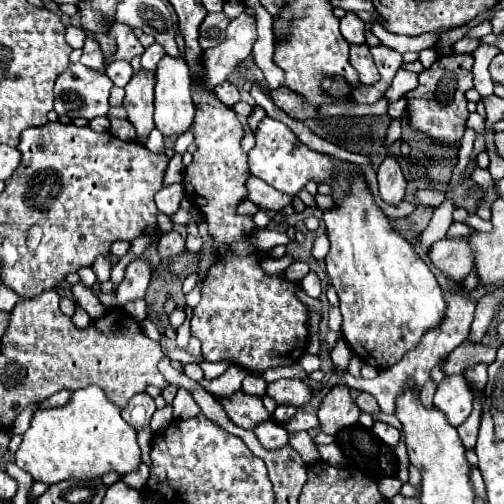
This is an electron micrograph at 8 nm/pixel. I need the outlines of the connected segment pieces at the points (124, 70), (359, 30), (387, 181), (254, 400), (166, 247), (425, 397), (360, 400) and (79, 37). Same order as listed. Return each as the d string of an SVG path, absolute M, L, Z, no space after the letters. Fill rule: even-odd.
M115 61L115 63L111 63L111 67L105 69L105 73L111 77L111 81L117 87L125 87L133 75L133 67L129 61Z
M351 11L341 19L341 35L351 45L363 45L365 43L365 23L357 19Z
M393 157L383 159L383 163L377 169L377 183L379 183L379 195L387 205L399 205L405 197L407 181L399 169L399 163Z
M237 391L227 399L219 399L219 403L223 405L227 417L243 429L255 429L255 425L269 419L263 401L257 395L247 395L243 391Z
M169 231L169 233L163 233L159 237L159 243L157 243L157 253L159 257L165 261L177 253L185 251L185 239L177 233L177 231Z
M431 379L427 381L427 385L423 385L423 389L421 389L421 401L423 401L425 407L433 407L433 395L435 395L435 389L437 389L437 385L435 385Z
M359 393L359 397L355 399L355 403L357 403L357 407L359 407L361 411L365 411L365 413L379 413L379 411L381 411L379 405L377 405L377 401L375 401L369 393Z
M74 26L66 28L65 39L72 49L82 49L85 38L86 34L82 29Z

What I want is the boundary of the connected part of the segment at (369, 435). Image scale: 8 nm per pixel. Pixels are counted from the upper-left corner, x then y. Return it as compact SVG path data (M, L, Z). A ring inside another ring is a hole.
M353 425L335 435L335 443L347 457L347 463L361 471L365 477L379 481L383 477L395 477L399 471L395 449L379 441L373 431L363 425Z

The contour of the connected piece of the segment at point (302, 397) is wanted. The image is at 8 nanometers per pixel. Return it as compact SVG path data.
M279 379L267 385L267 395L271 395L279 405L301 407L313 397L313 391L301 379Z

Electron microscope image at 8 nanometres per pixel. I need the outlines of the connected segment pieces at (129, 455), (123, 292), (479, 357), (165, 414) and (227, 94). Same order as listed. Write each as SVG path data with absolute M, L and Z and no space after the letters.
M89 385L75 391L65 407L35 411L15 453L15 461L21 469L31 473L33 481L53 485L67 479L87 481L109 471L121 475L137 471L141 451L137 445L137 433L127 425L127 421L123 421L121 409L107 401L101 389Z
M135 259L135 261L131 261L127 265L125 279L121 281L117 293L95 293L95 295L107 308L123 307L127 301L143 299L145 297L149 279L151 279L149 263L145 259Z
M465 341L455 351L449 353L449 357L443 365L443 371L445 371L445 375L455 375L455 373L463 373L471 365L477 365L477 363L489 365L491 361L495 361L495 347Z
M165 405L163 409L157 409L157 411L153 413L153 419L151 419L151 431L153 431L153 433L165 431L165 429L169 427L171 419L173 419L173 407L171 407L171 405Z
M223 81L223 85L217 85L213 91L227 107L233 107L237 101L241 101L239 91L237 91L237 87L231 81Z

